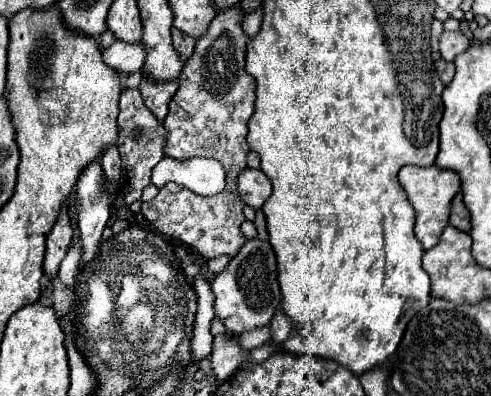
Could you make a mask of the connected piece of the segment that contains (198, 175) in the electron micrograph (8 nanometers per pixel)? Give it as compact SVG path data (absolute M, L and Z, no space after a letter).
M164 156L152 170L152 184L162 188L168 182L176 182L198 196L214 196L224 190L224 168L214 158L190 158L172 160Z

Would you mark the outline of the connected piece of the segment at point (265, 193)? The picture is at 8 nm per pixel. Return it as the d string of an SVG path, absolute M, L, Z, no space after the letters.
M246 168L238 176L236 184L238 184L240 198L248 206L252 206L254 210L258 210L266 202L266 198L272 194L272 184L270 184L268 176L262 170L250 170L250 168Z

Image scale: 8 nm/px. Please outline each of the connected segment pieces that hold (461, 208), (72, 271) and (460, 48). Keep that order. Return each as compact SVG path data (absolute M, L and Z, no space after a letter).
M458 192L452 200L452 210L450 210L450 224L462 232L470 232L470 214L466 206L462 204L462 194Z
M74 238L70 248L68 248L68 254L66 258L62 260L60 264L60 272L58 272L58 278L64 286L72 288L76 284L76 274L78 274L78 258L80 258L80 238Z
M444 32L440 36L440 54L442 60L452 62L460 52L464 52L470 46L470 40L462 32Z

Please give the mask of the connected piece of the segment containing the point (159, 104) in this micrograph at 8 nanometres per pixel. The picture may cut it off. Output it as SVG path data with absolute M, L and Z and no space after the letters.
M142 78L142 84L140 84L142 100L144 100L146 108L150 108L150 112L154 112L154 116L160 124L164 122L164 118L168 114L168 102L174 96L176 88L178 88L178 82L154 82L154 80Z

